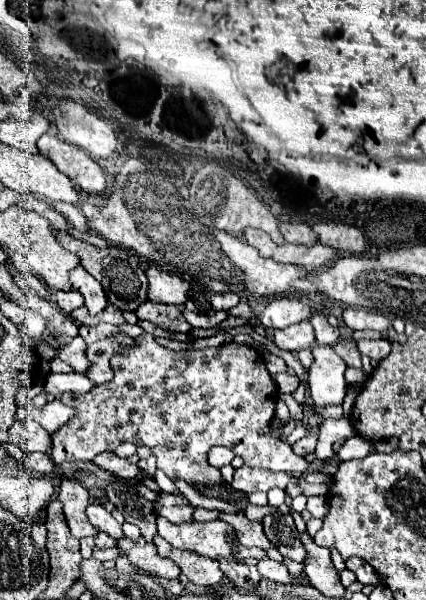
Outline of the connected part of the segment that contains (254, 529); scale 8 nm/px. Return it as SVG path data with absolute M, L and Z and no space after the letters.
M239 511L239 513L221 513L219 519L229 523L235 529L241 545L259 547L259 549L271 549L271 543L263 535L261 523L259 521L249 521L243 511Z

